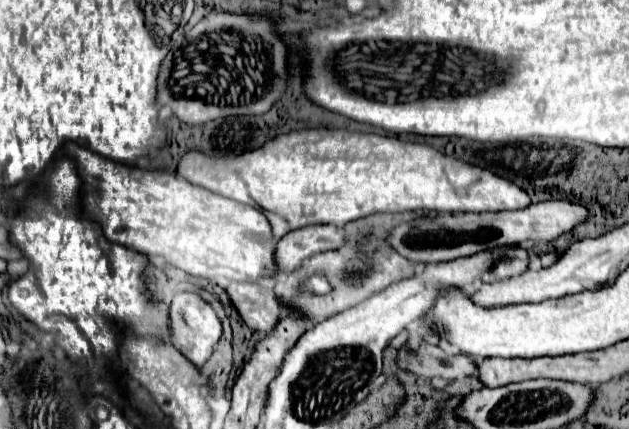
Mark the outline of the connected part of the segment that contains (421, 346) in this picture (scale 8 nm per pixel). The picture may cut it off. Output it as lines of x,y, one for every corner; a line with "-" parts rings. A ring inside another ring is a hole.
412,333
408,345
400,349
398,363
402,369
410,369
426,379
440,375
454,381
466,375
476,375
476,365
466,355
446,355
438,345
428,343
418,333

